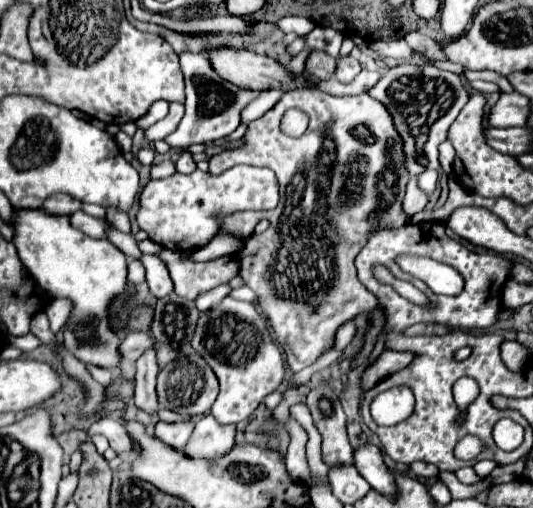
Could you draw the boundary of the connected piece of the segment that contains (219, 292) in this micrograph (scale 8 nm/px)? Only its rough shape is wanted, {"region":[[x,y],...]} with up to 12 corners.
{"region":[[221,283],[203,293],[195,305],[199,311],[215,307],[231,293],[231,285]]}

